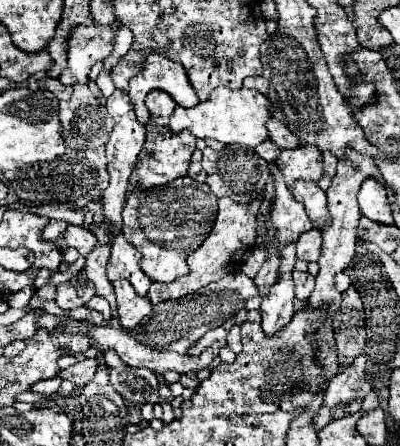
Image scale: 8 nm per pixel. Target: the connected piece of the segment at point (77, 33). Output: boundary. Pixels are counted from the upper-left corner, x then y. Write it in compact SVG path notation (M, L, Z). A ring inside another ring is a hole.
M75 27L69 35L69 61L67 69L61 73L61 83L75 85L75 83L87 83L89 71L97 61L107 59L113 53L113 39L115 33L111 27Z

